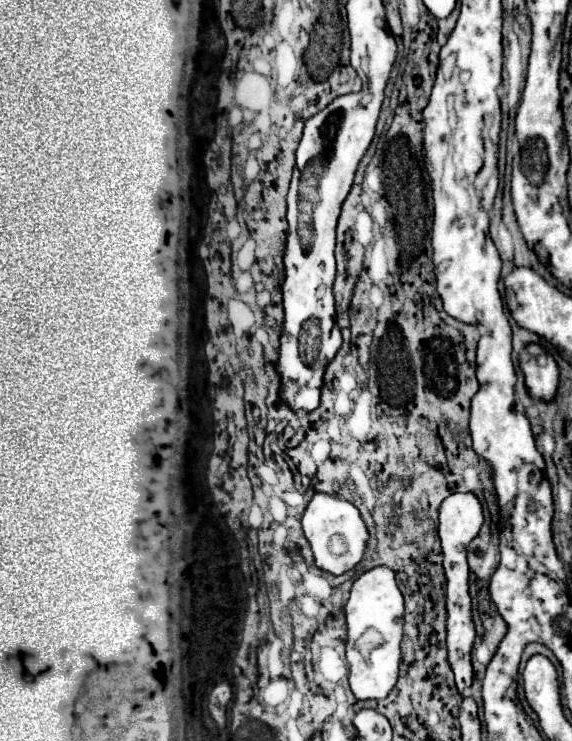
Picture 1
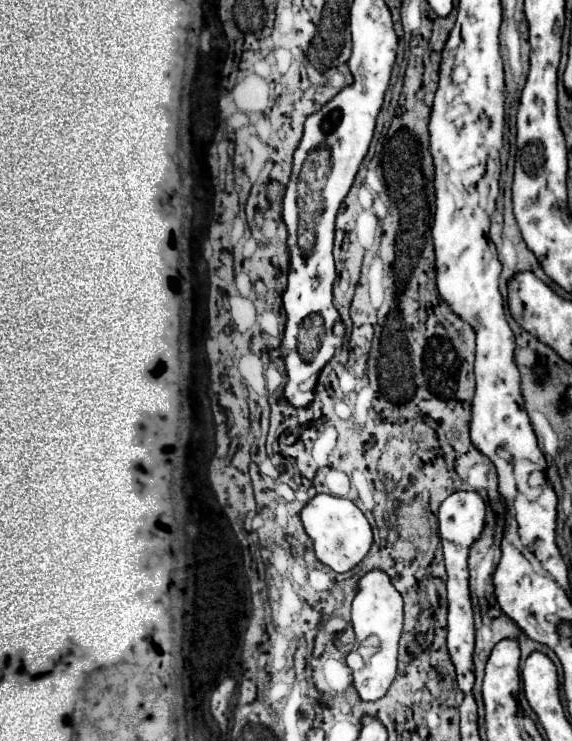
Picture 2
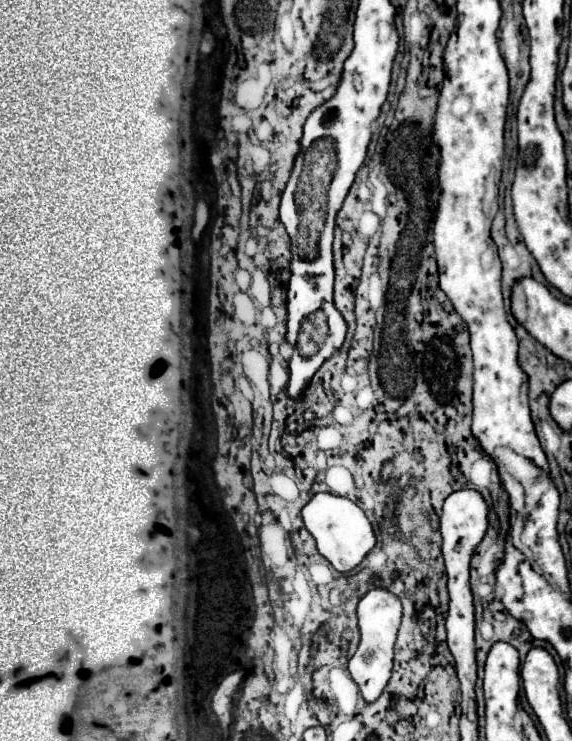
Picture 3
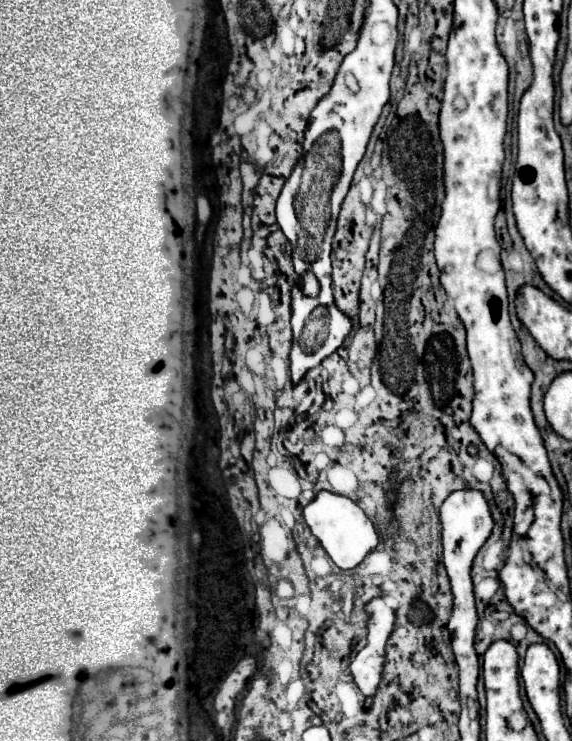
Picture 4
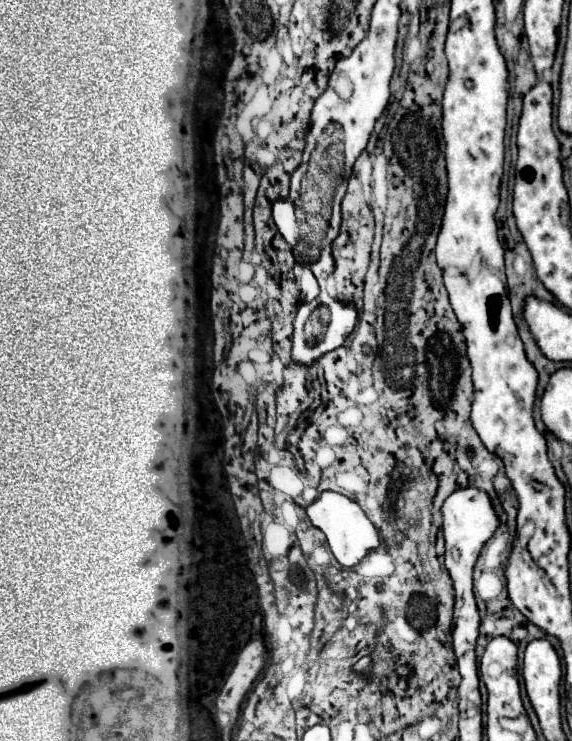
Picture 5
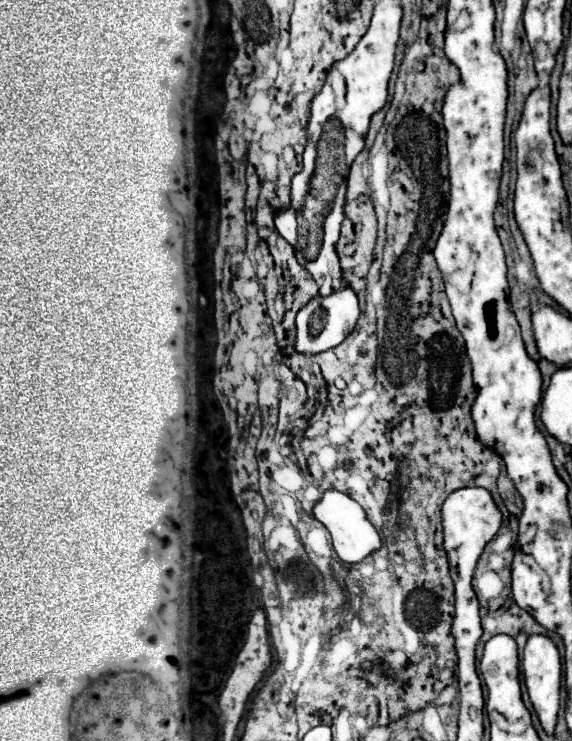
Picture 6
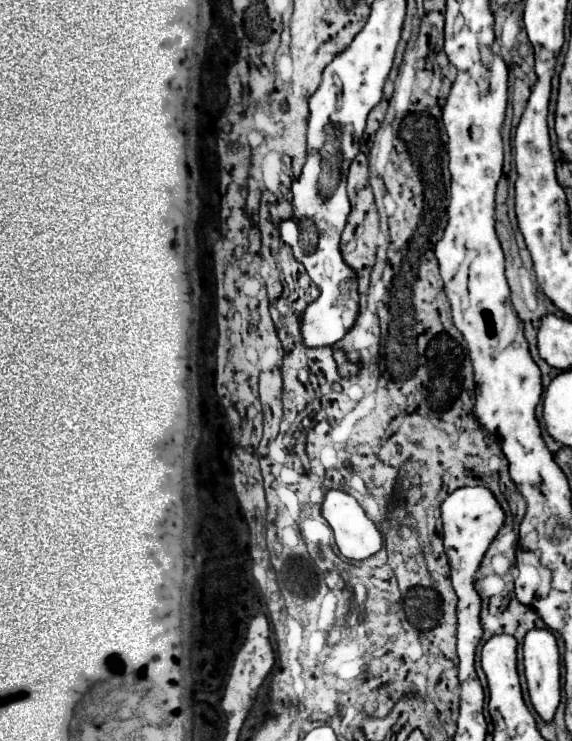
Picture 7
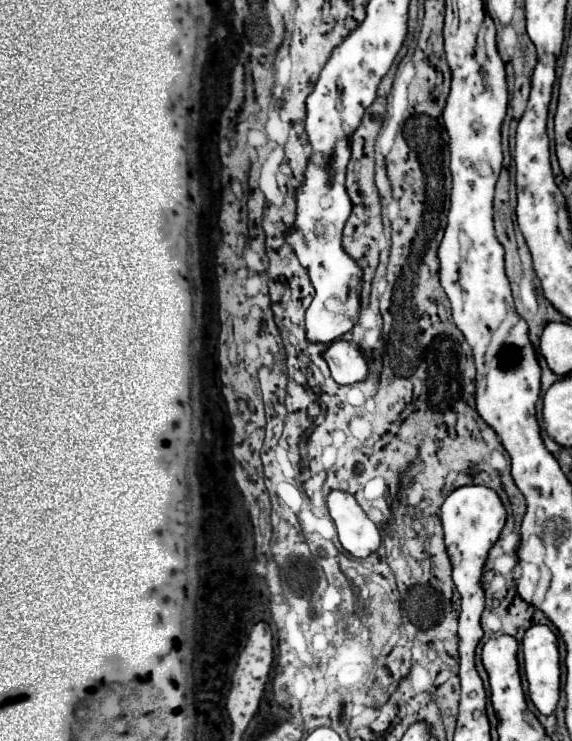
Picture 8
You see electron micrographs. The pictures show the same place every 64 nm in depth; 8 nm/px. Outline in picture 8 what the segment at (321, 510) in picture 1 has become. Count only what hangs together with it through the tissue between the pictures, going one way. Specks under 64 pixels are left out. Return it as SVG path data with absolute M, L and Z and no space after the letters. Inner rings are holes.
M334 490L328 496L328 510L338 528L342 548L354 558L366 558L380 546L380 532L348 492Z

